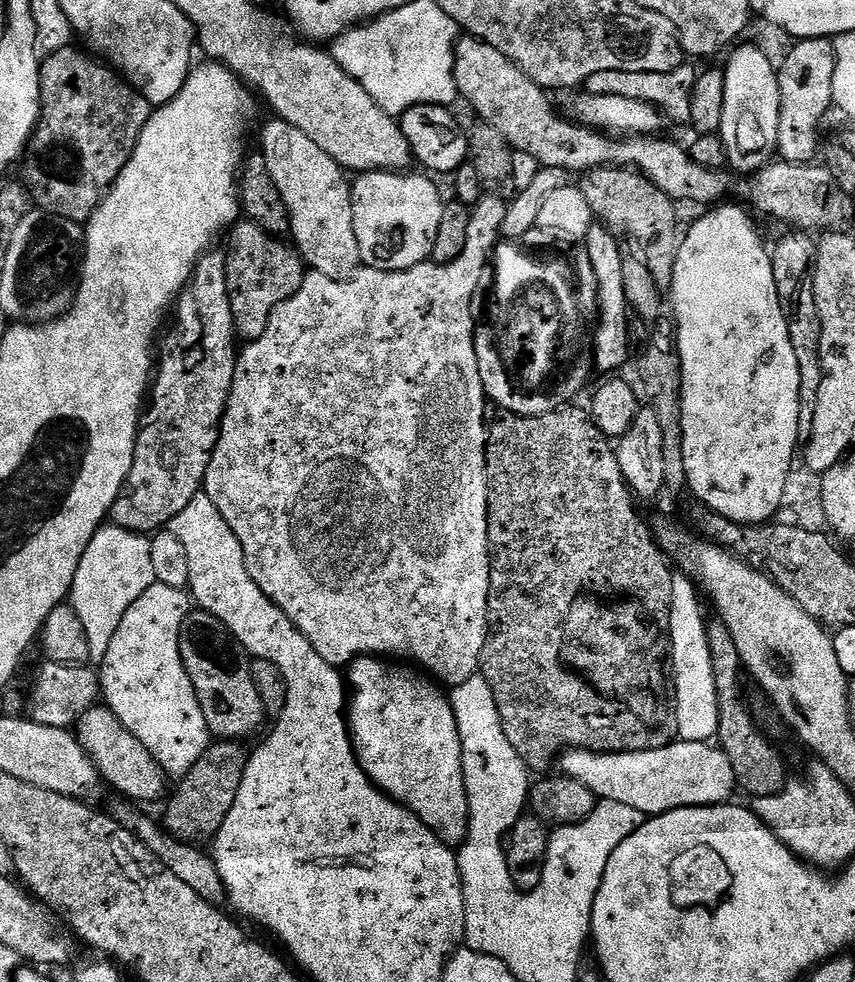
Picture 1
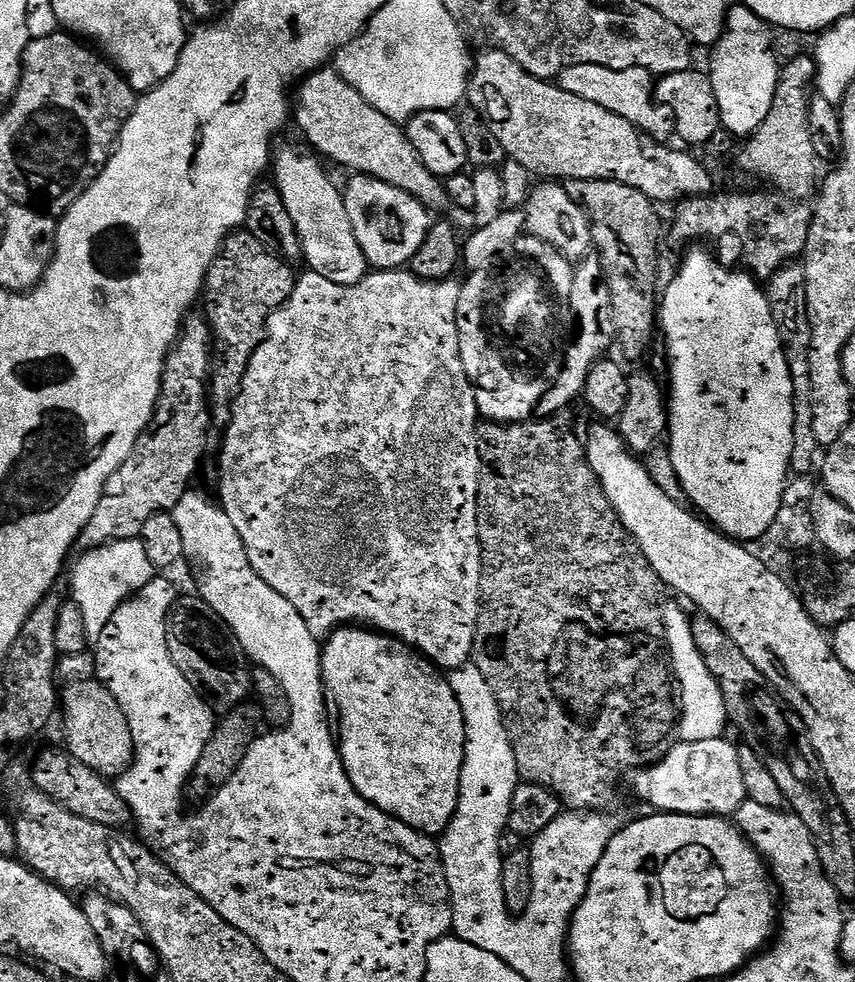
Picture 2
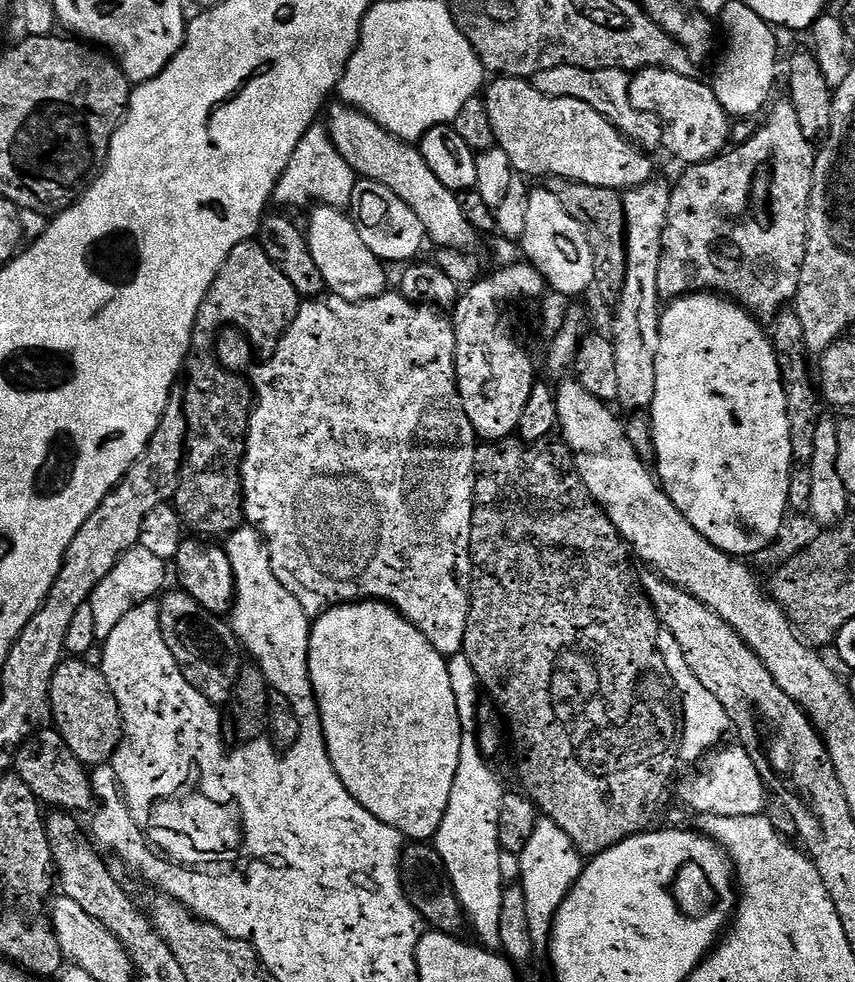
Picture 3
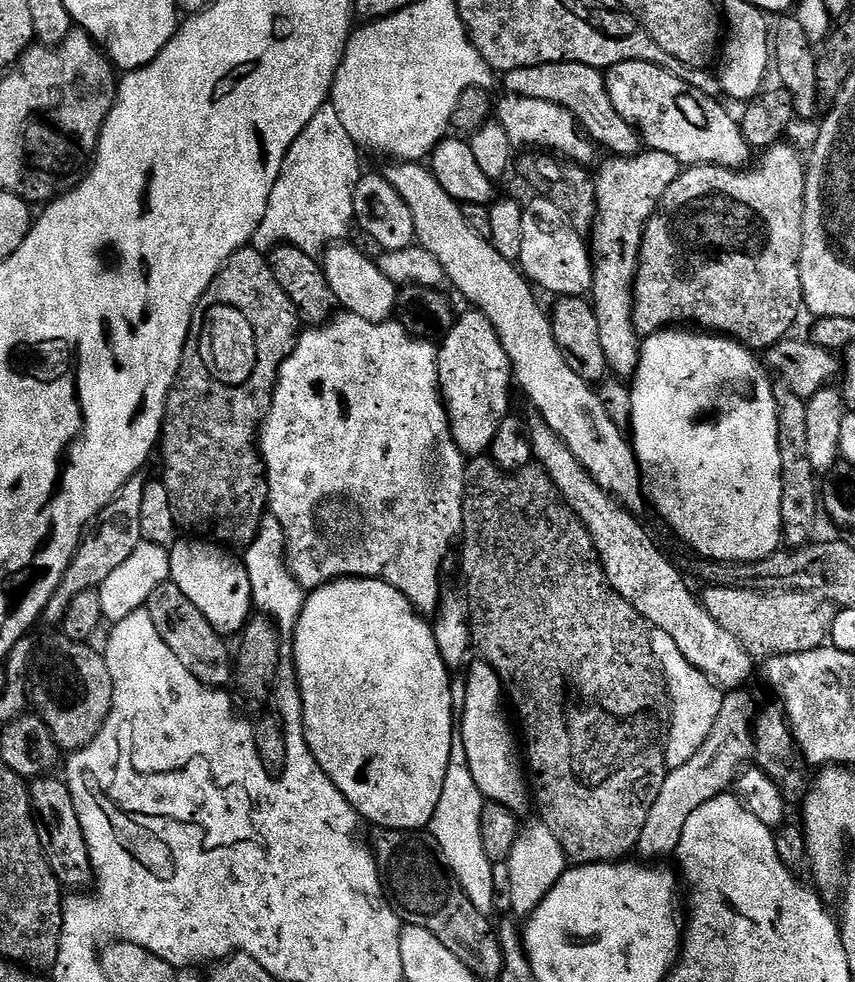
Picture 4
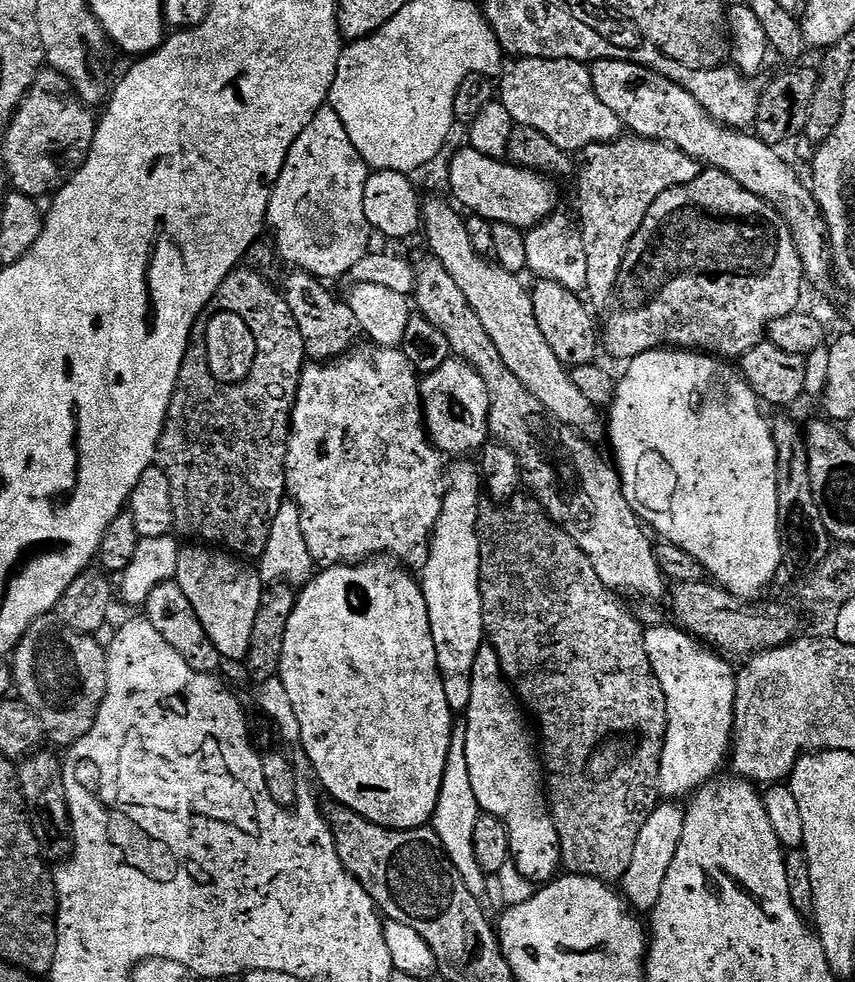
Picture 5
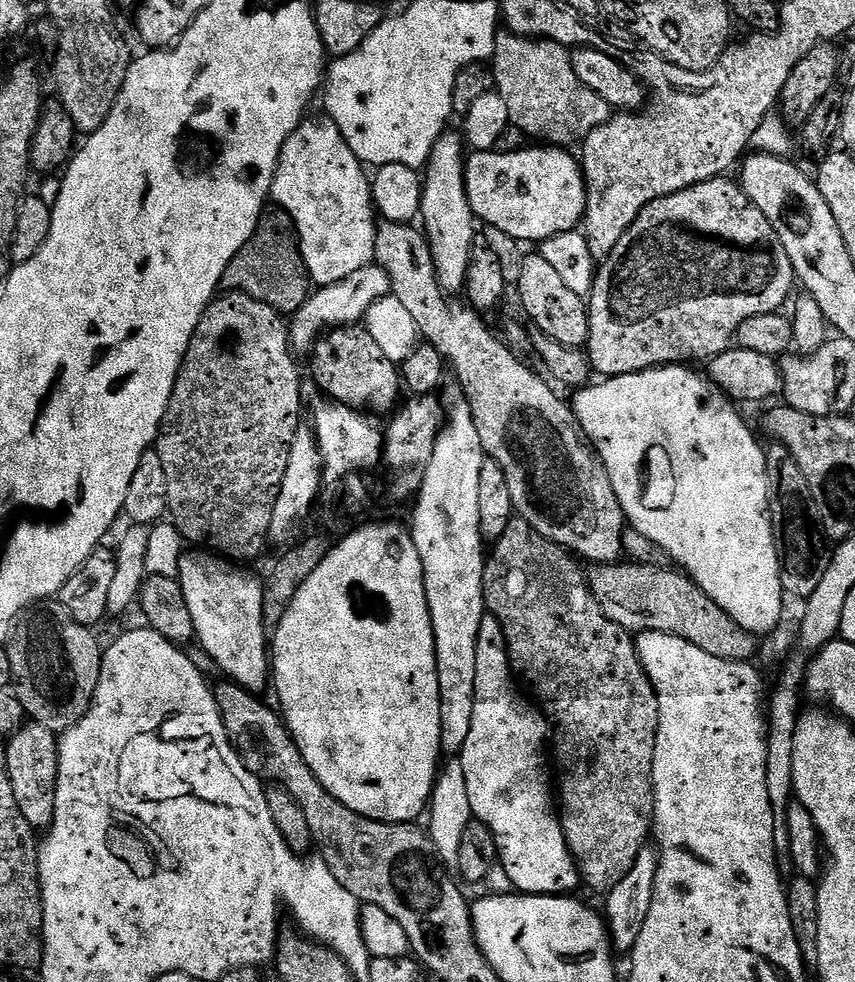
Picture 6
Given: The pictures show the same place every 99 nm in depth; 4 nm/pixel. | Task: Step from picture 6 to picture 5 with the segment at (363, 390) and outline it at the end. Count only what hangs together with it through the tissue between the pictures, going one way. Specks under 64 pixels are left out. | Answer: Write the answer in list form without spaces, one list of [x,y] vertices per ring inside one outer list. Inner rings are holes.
[[[299,270],[289,271],[289,276],[282,283],[282,295],[286,306],[294,314],[294,322],[298,322],[298,330],[302,330],[304,355],[312,362],[331,362],[352,351],[361,339],[360,323],[347,299],[335,296],[329,285]]]

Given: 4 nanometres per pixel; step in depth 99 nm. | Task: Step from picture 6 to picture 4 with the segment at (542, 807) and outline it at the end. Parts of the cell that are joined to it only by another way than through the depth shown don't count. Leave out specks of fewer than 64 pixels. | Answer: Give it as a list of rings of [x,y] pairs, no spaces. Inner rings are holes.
[[[482,659],[475,661],[476,665],[468,672],[468,681],[463,681],[466,690],[464,713],[458,717],[458,744],[466,750],[466,762],[470,766],[470,774],[474,774],[474,782],[485,801],[506,806],[511,812],[523,814],[530,808],[530,788],[526,783],[526,764],[522,759],[522,744],[512,733],[512,724],[504,713],[506,704],[506,689],[498,674]]]

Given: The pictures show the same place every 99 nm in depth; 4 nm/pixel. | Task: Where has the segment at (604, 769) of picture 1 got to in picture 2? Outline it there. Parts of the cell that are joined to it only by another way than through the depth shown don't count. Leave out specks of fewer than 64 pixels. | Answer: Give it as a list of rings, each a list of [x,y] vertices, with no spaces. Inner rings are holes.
[[[728,738],[710,742],[680,742],[667,749],[664,759],[656,761],[651,767],[639,769],[635,773],[636,792],[644,800],[653,804],[660,814],[678,816],[722,816],[731,817],[731,812],[739,813],[749,799],[746,782],[742,776],[740,748],[732,745]]]

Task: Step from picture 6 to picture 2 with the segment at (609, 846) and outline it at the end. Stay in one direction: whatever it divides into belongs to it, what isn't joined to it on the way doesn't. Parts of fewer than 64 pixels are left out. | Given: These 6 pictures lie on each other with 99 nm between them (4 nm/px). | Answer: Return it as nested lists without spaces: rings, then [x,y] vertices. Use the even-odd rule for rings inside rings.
[[[568,414],[549,416],[547,418],[532,418],[525,423],[516,424],[503,425],[489,422],[485,423],[482,428],[482,435],[480,436],[480,458],[481,461],[483,461],[482,483],[480,493],[478,494],[478,506],[476,509],[478,510],[480,559],[483,568],[480,573],[480,617],[476,623],[476,637],[474,638],[474,646],[472,647],[472,660],[478,666],[478,670],[482,670],[482,678],[486,678],[486,682],[490,682],[490,690],[494,690],[496,708],[498,709],[499,715],[504,718],[504,729],[508,731],[508,737],[512,743],[514,758],[516,759],[516,765],[520,771],[520,780],[526,784],[537,784],[543,788],[550,789],[555,796],[559,797],[561,803],[571,811],[605,811],[604,808],[610,807],[618,798],[615,780],[618,779],[623,772],[632,774],[639,769],[655,764],[658,760],[664,759],[666,755],[665,749],[667,749],[678,736],[678,700],[674,695],[674,676],[670,671],[670,660],[666,655],[666,645],[664,642],[664,606],[666,603],[666,597],[664,597],[664,595],[666,595],[664,583],[662,582],[662,578],[658,578],[654,566],[650,566],[650,562],[642,554],[640,547],[636,545],[636,539],[630,535],[626,530],[626,526],[622,526],[622,522],[616,517],[614,506],[610,506],[610,498],[606,498],[606,494],[602,490],[598,478],[592,473],[585,441],[582,439],[582,436],[576,433],[576,428],[572,425],[572,420],[568,417]]]

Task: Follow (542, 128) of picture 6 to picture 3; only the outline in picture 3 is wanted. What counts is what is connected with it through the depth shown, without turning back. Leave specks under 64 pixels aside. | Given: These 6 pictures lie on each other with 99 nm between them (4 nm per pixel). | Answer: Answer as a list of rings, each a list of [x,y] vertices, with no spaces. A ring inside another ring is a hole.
[[[554,66],[554,70],[542,70],[534,77],[534,83],[542,94],[558,98],[578,98],[586,106],[594,106],[598,114],[608,119],[618,131],[633,144],[649,154],[661,151],[664,143],[664,126],[653,112],[643,112],[630,102],[632,76],[622,68],[579,68],[578,66]]]

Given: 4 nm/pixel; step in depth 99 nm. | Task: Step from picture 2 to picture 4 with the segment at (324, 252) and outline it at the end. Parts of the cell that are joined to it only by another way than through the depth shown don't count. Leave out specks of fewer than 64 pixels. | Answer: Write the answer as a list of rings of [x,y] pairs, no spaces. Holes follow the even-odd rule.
[[[337,242],[323,253],[322,263],[326,282],[334,290],[336,303],[343,311],[352,312],[366,322],[383,324],[398,308],[398,288],[382,274],[377,261],[371,256],[363,256],[352,242]]]

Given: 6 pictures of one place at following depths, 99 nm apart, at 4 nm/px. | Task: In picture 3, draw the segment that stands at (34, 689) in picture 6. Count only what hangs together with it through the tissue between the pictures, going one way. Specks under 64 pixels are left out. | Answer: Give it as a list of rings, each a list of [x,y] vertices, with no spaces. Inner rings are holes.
[[[65,658],[54,670],[54,678],[50,682],[51,723],[62,734],[66,746],[74,750],[74,754],[85,766],[99,766],[111,761],[124,739],[124,719],[120,717],[120,707],[110,690],[110,682],[106,682],[103,671],[95,663],[92,665],[88,662],[84,658]]]

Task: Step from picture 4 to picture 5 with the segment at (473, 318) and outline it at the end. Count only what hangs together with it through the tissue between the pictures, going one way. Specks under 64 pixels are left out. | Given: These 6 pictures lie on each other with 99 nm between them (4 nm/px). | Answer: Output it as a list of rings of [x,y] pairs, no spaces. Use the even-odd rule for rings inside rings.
[[[450,358],[438,370],[423,377],[420,385],[421,405],[425,409],[425,427],[432,444],[440,452],[452,458],[464,458],[466,454],[479,453],[489,441],[489,391],[486,382],[477,371],[459,358]]]

